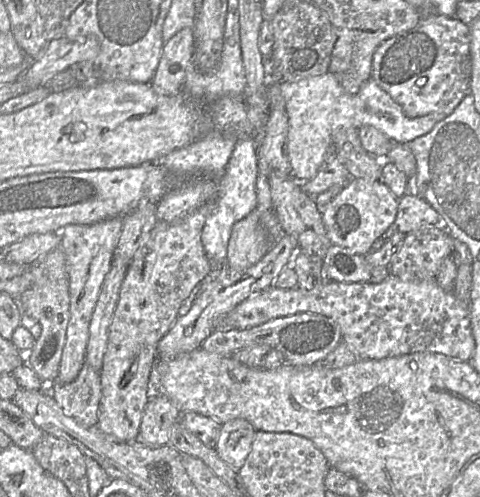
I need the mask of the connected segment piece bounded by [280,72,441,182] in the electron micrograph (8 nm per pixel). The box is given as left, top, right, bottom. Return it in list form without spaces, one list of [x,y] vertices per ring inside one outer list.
[[[331,72],[299,81],[282,81],[280,85],[289,119],[288,153],[293,177],[299,182],[316,177],[326,161],[328,149],[334,144],[334,133],[337,129],[360,129],[371,125],[394,143],[409,144],[428,134],[441,121],[439,114],[408,117],[402,107],[372,78],[362,85],[357,94],[347,93]]]

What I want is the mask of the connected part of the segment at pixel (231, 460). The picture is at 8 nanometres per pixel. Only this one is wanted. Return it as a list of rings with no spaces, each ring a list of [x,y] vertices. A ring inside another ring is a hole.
[[[242,418],[222,424],[215,447],[218,455],[234,470],[239,471],[251,451],[256,432],[252,424]]]

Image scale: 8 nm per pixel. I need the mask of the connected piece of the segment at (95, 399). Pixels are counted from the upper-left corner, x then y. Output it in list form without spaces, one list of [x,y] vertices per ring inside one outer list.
[[[84,363],[77,378],[70,383],[51,382],[51,395],[64,412],[83,427],[96,427],[99,422],[99,406],[102,398],[101,374]]]

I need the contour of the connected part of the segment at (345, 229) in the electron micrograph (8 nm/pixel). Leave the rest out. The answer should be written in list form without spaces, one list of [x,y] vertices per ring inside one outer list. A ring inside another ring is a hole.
[[[351,178],[323,211],[323,222],[331,242],[359,255],[367,255],[374,241],[395,221],[399,208],[396,197],[383,180]]]

